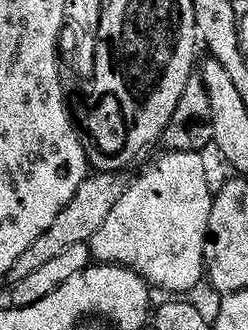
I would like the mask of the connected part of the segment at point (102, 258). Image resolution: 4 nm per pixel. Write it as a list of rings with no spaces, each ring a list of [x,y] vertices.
[[[164,153],[148,172],[128,183],[121,202],[113,206],[101,230],[93,234],[89,247],[98,263],[132,268],[152,289],[191,292],[205,280],[203,251],[213,191],[206,181],[200,153]]]

